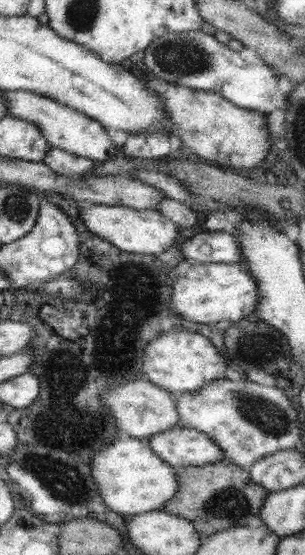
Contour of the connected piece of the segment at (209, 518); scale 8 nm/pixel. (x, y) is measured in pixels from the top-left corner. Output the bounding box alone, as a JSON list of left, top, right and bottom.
[160,462,270,538]

